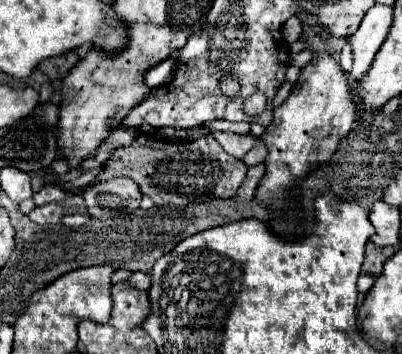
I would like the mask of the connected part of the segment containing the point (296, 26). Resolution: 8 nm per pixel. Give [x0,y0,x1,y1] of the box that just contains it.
[282,16,302,44]

